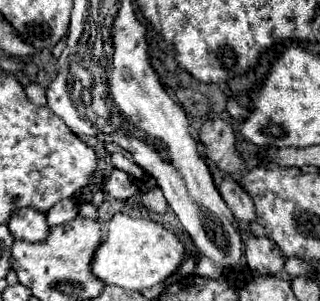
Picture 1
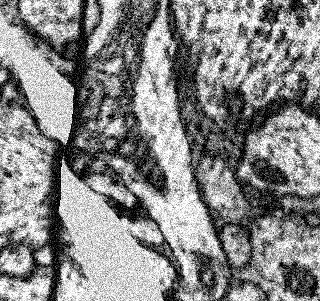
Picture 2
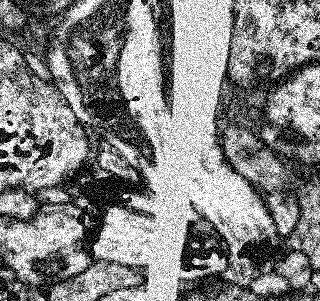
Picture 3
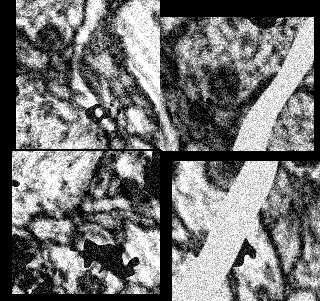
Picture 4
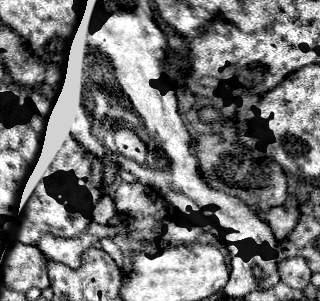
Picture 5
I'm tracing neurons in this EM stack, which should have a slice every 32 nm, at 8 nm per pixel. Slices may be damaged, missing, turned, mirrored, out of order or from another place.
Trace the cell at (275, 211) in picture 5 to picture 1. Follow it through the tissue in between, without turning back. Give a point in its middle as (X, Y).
(230, 190)

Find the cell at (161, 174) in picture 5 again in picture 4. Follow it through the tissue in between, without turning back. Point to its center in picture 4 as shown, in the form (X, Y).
(128, 42)

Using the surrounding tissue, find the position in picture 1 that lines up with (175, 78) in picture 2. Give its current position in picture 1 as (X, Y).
(151, 58)

